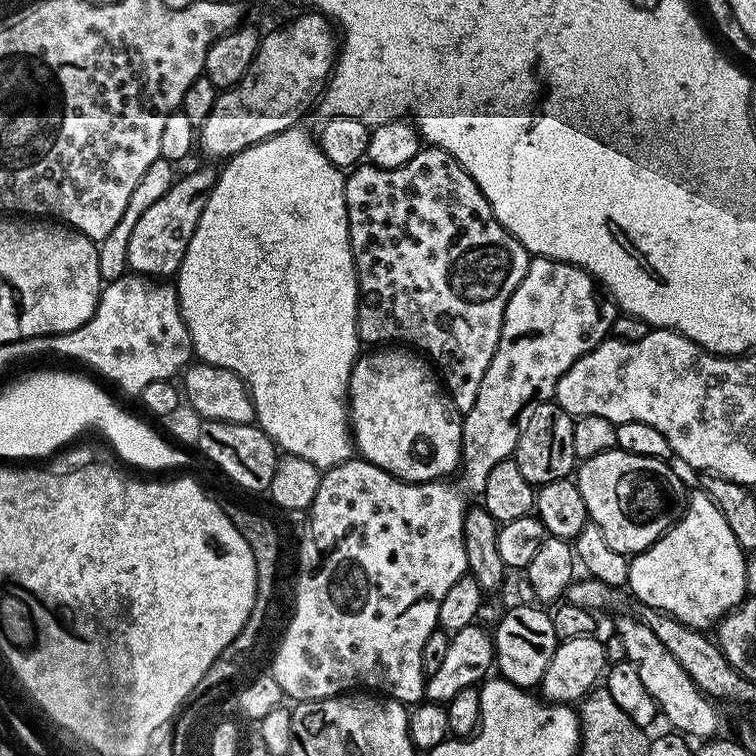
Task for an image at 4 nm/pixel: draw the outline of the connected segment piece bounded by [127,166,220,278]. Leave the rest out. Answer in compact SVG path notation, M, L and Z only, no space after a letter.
M204 166L184 177L181 175L169 192L141 215L128 242L127 267L133 273L170 278L179 271L219 173L218 168Z

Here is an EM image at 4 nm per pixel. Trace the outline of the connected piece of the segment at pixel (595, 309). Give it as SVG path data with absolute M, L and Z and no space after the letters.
M532 256L529 259L528 272L514 290L504 311L498 350L494 350L494 358L486 370L486 378L482 378L482 386L478 386L478 398L471 410L462 416L465 441L480 440L481 446L488 448L488 468L498 466L498 462L509 459L515 453L520 429L528 413L536 405L547 404L555 397L562 374L566 374L566 370L570 370L578 358L605 340L611 333L617 315L615 303L602 295L597 281L583 268L545 256Z

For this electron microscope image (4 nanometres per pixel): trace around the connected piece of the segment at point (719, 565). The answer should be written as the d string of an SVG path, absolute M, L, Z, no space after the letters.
M696 490L696 493L689 495L686 500L686 507L683 509L682 515L677 519L676 523L669 528L668 533L662 538L658 538L658 542L654 542L645 552L638 552L628 561L628 582L627 591L633 597L637 596L639 602L646 608L657 608L659 612L665 612L667 616L673 616L690 628L699 628L701 630L711 629L713 626L719 625L728 613L732 612L738 605L744 603L748 587L746 586L746 552L740 547L739 542L734 538L734 533L730 531L730 526L726 526L726 518L722 518L722 514L718 510L718 506L707 496L703 490Z

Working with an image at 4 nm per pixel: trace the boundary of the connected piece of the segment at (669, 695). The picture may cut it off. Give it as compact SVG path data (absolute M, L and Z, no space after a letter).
M635 615L623 616L619 617L621 620L614 628L615 635L620 636L625 647L627 663L633 664L638 670L638 678L642 678L642 686L650 690L663 719L665 716L672 723L669 725L685 737L715 737L719 733L716 731L720 728L720 716L716 713L717 705L700 692L696 683L690 678L690 674L686 674L686 670L682 670L682 666L674 662L674 654L670 654L670 650L666 650L666 646L662 646L662 642L654 638L654 630L650 630L650 626L643 624Z

